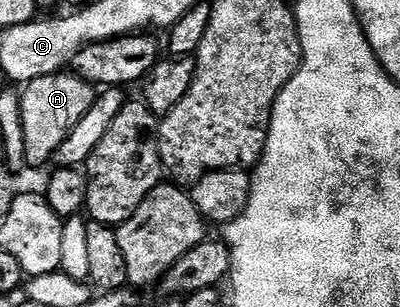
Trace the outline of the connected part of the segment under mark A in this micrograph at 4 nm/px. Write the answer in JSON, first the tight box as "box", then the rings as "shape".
{"box":[20,71,96,166],"shape":[[[63,71],[25,82],[20,96],[27,166],[49,166],[55,151],[60,147],[60,143],[64,143],[72,127],[76,127],[76,123],[80,123],[80,119],[88,115],[96,96],[96,89],[84,79],[80,79],[77,73]]]}

